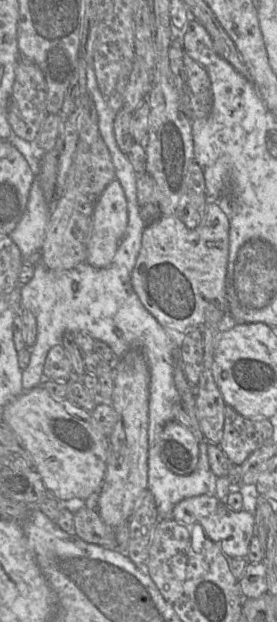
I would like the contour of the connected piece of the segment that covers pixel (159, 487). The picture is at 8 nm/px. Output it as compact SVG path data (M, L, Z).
M88 63L86 87L98 115L100 137L108 147L115 168L117 179L125 193L128 204L128 225L119 242L113 261L103 268L97 268L85 262L72 269L55 271L43 262L35 265L32 279L21 287L21 307L33 313L37 323L37 336L30 349L29 365L22 372L23 392L30 391L41 384L44 379L43 366L49 350L62 344L66 331L86 331L94 340L105 342L118 358L130 349L139 350L145 358L149 372L148 405L148 480L147 489L152 493L160 519L172 518L173 508L181 500L207 494L208 480L211 474L207 454L207 440L199 442L199 459L195 470L189 475L171 472L163 463L159 453L159 438L166 423L174 421L172 408L181 401L174 383L174 370L177 362L178 347L167 330L159 324L152 314L143 306L131 285L131 274L136 264L141 246L143 232L146 228L139 212L137 201L136 172L118 147L114 136L114 118L107 105L107 99L100 93L93 68Z

